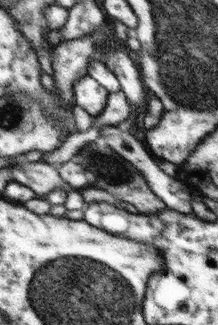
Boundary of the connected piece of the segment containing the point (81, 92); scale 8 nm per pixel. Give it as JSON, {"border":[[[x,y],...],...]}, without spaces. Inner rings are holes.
{"border":[[[83,75],[73,82],[75,104],[81,106],[94,118],[99,116],[106,107],[108,90],[89,75]]]}

